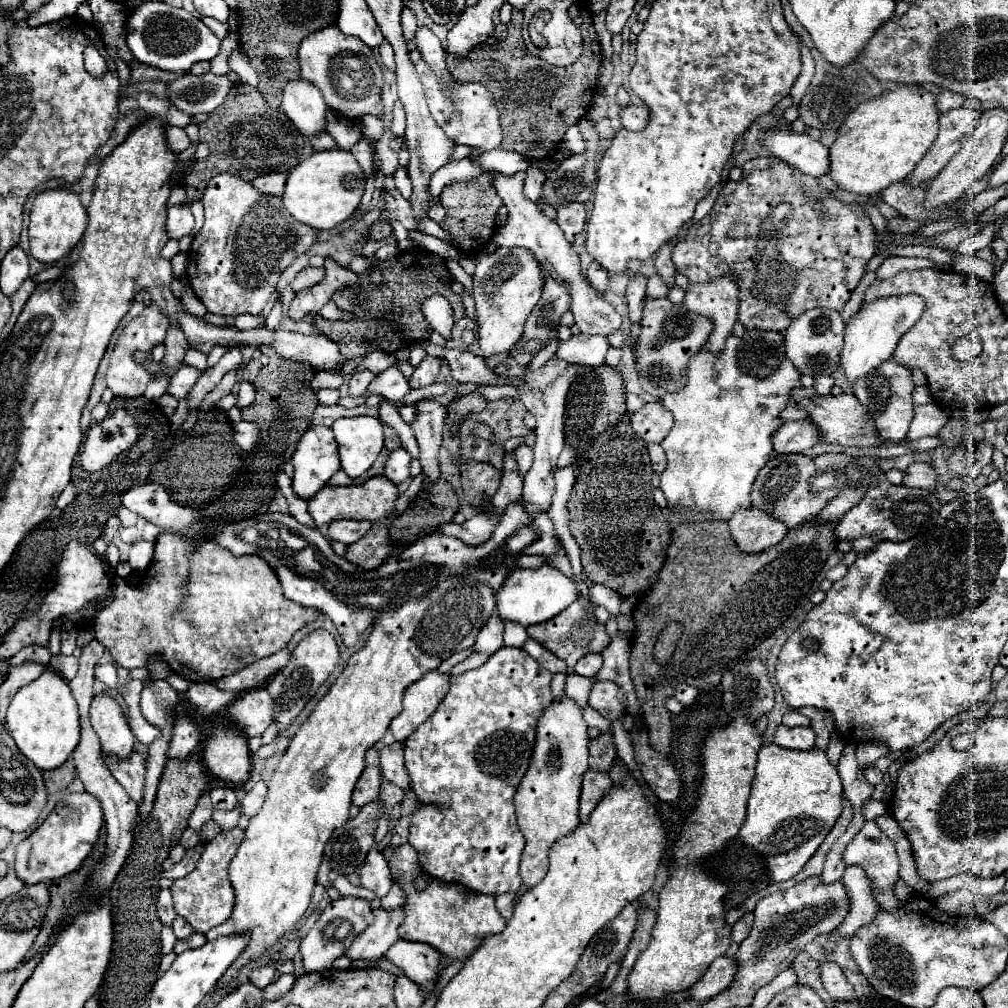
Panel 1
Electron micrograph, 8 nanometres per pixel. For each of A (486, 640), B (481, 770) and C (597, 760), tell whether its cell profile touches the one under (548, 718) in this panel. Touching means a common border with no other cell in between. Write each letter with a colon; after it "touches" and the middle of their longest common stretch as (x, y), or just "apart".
A: apart
B: touches (516, 789)
C: touches (588, 754)

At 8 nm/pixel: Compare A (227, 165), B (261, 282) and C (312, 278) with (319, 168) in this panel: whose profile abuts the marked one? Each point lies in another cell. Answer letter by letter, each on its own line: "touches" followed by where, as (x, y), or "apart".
A: touches (295, 166)
B: touches (294, 216)
C: apart

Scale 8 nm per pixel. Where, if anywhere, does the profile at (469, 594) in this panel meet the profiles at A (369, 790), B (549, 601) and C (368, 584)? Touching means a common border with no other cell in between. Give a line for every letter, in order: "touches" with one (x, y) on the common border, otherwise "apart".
A: touches (361, 774)
B: touches (496, 600)
C: touches (430, 590)

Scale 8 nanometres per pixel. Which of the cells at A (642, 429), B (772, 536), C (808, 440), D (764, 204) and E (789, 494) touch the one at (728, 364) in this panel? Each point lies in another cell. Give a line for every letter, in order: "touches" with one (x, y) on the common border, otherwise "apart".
A: touches (671, 415)
B: touches (735, 510)
C: touches (773, 436)
D: touches (765, 330)
E: touches (756, 477)

